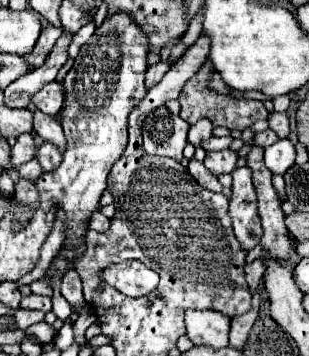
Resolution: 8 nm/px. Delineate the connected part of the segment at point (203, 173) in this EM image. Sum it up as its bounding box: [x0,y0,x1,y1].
[188,159,222,193]

